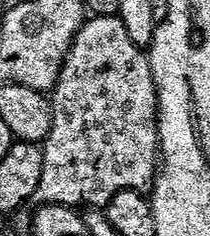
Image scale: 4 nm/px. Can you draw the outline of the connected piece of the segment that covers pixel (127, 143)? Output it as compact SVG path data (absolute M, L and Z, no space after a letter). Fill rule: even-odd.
M90 16L83 22L72 48L62 65L58 82L50 98L52 108L52 128L42 146L44 172L40 176L38 191L33 201L47 206L74 207L74 200L90 196L92 192L102 192L102 198L92 198L96 202L110 203L116 188L141 190L153 187L156 167L160 162L158 141L158 90L154 87L154 77L150 67L150 55L143 47L132 44L128 28L124 28L121 18Z

